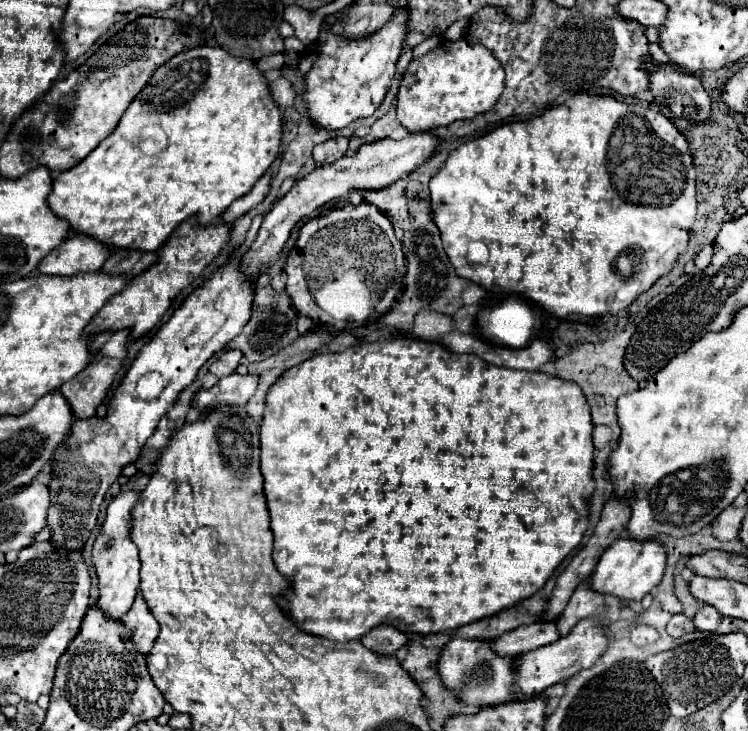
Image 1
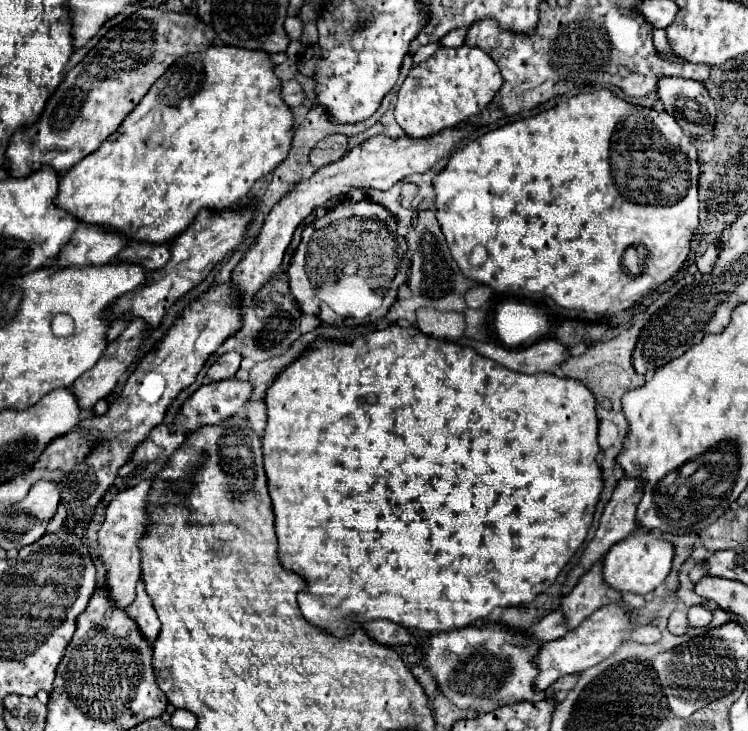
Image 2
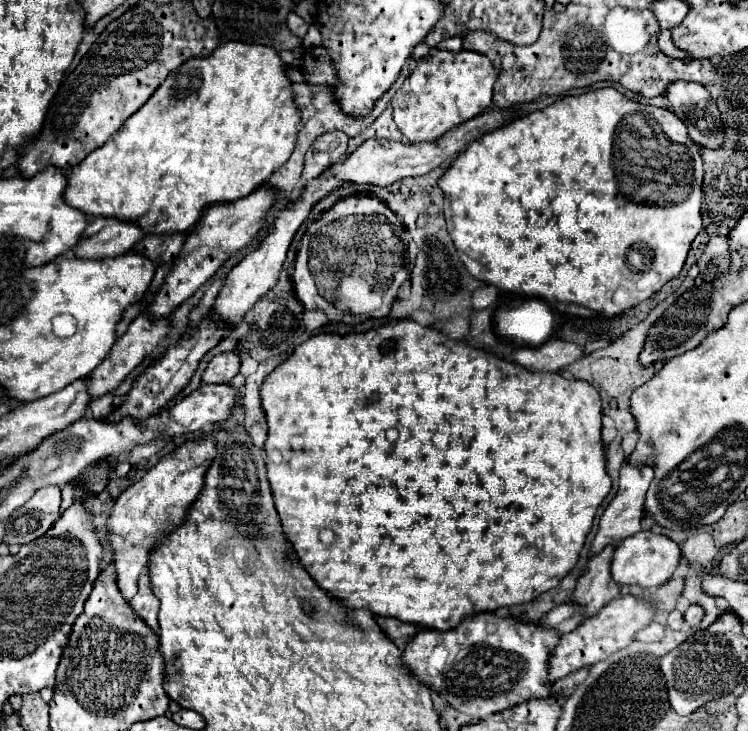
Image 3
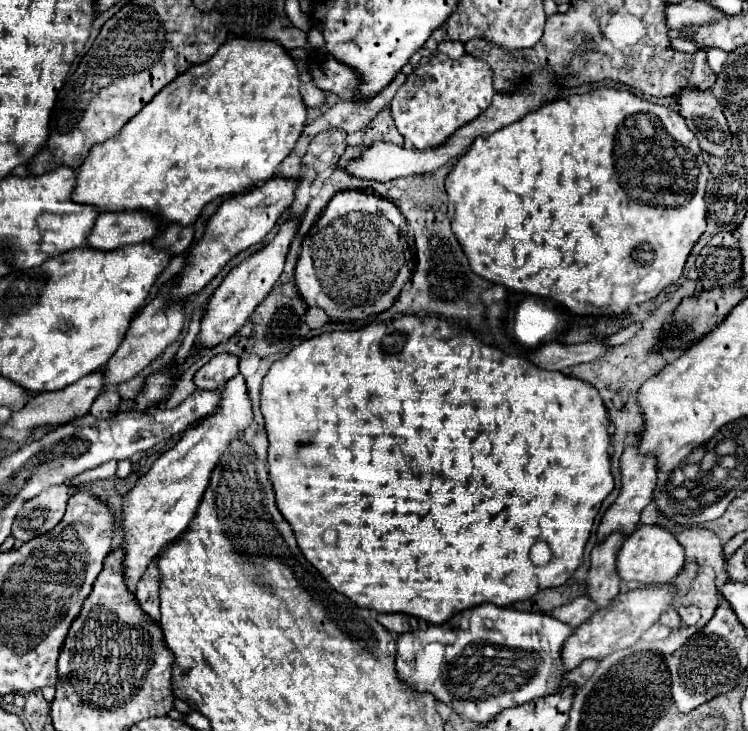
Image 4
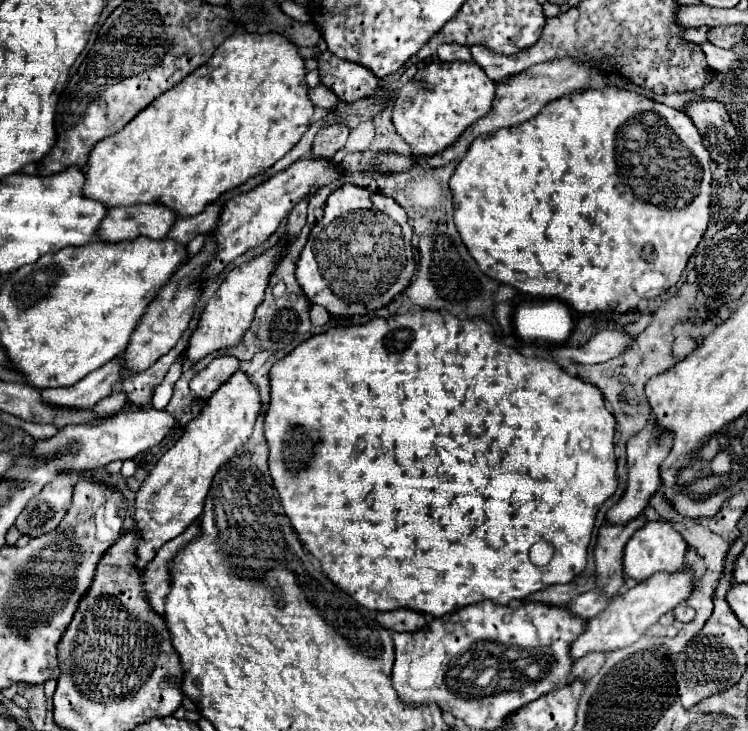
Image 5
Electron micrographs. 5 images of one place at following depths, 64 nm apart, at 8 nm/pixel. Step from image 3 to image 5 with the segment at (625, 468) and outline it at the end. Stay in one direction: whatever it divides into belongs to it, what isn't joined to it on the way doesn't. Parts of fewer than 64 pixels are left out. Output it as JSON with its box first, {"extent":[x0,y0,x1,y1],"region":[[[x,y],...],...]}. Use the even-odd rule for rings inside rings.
{"extent":[606,424,672,524],"region":[[[648,424],[644,430],[640,430],[634,438],[630,438],[626,442],[628,484],[626,484],[626,492],[618,500],[618,504],[614,504],[608,510],[606,522],[610,522],[610,524],[628,524],[630,520],[638,518],[642,514],[642,510],[648,506],[648,500],[652,498],[652,494],[658,490],[658,486],[660,486],[660,462],[664,460],[664,456],[668,456],[668,448],[672,446],[672,436],[662,434],[660,440],[656,440],[654,432],[656,432],[656,426]]]}

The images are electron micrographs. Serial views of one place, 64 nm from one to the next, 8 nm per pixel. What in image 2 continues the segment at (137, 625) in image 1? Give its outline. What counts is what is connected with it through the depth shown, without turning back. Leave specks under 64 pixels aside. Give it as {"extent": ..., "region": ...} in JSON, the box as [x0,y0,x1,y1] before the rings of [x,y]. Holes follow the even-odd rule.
{"extent":[124,580,160,644],"region":[[[142,580],[136,586],[136,600],[124,610],[140,628],[140,634],[148,644],[152,644],[160,632],[160,620],[152,608],[152,602],[148,600],[148,594],[144,592]]]}

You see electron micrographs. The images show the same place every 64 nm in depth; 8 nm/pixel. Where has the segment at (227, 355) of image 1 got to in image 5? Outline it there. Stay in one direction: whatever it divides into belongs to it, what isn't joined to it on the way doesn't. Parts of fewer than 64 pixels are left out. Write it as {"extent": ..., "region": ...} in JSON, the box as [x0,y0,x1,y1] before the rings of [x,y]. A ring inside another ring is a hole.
{"extent":[190,356,240,398],"region":[[[218,356],[214,358],[202,372],[198,372],[192,382],[190,390],[196,398],[210,398],[240,366],[240,360],[234,356]]]}

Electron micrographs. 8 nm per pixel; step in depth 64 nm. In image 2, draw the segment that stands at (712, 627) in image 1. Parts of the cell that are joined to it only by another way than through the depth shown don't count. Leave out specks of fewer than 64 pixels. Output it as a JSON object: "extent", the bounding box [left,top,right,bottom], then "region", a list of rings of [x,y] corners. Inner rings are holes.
{"extent":[688,606,712,626],"region":[[[694,606],[688,610],[688,618],[690,618],[690,626],[706,626],[712,620],[712,612],[706,606]]]}

